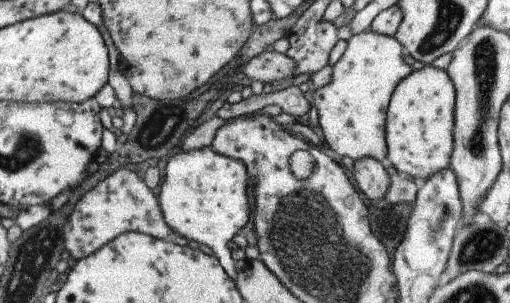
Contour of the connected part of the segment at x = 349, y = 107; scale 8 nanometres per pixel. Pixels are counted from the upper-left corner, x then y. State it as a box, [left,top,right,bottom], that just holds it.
[312,32,411,163]

